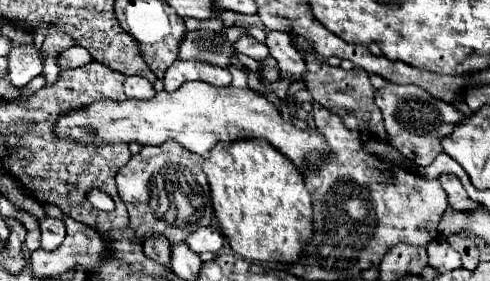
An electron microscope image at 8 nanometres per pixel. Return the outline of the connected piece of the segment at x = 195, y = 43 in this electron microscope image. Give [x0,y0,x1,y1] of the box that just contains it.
[182,27,246,67]

